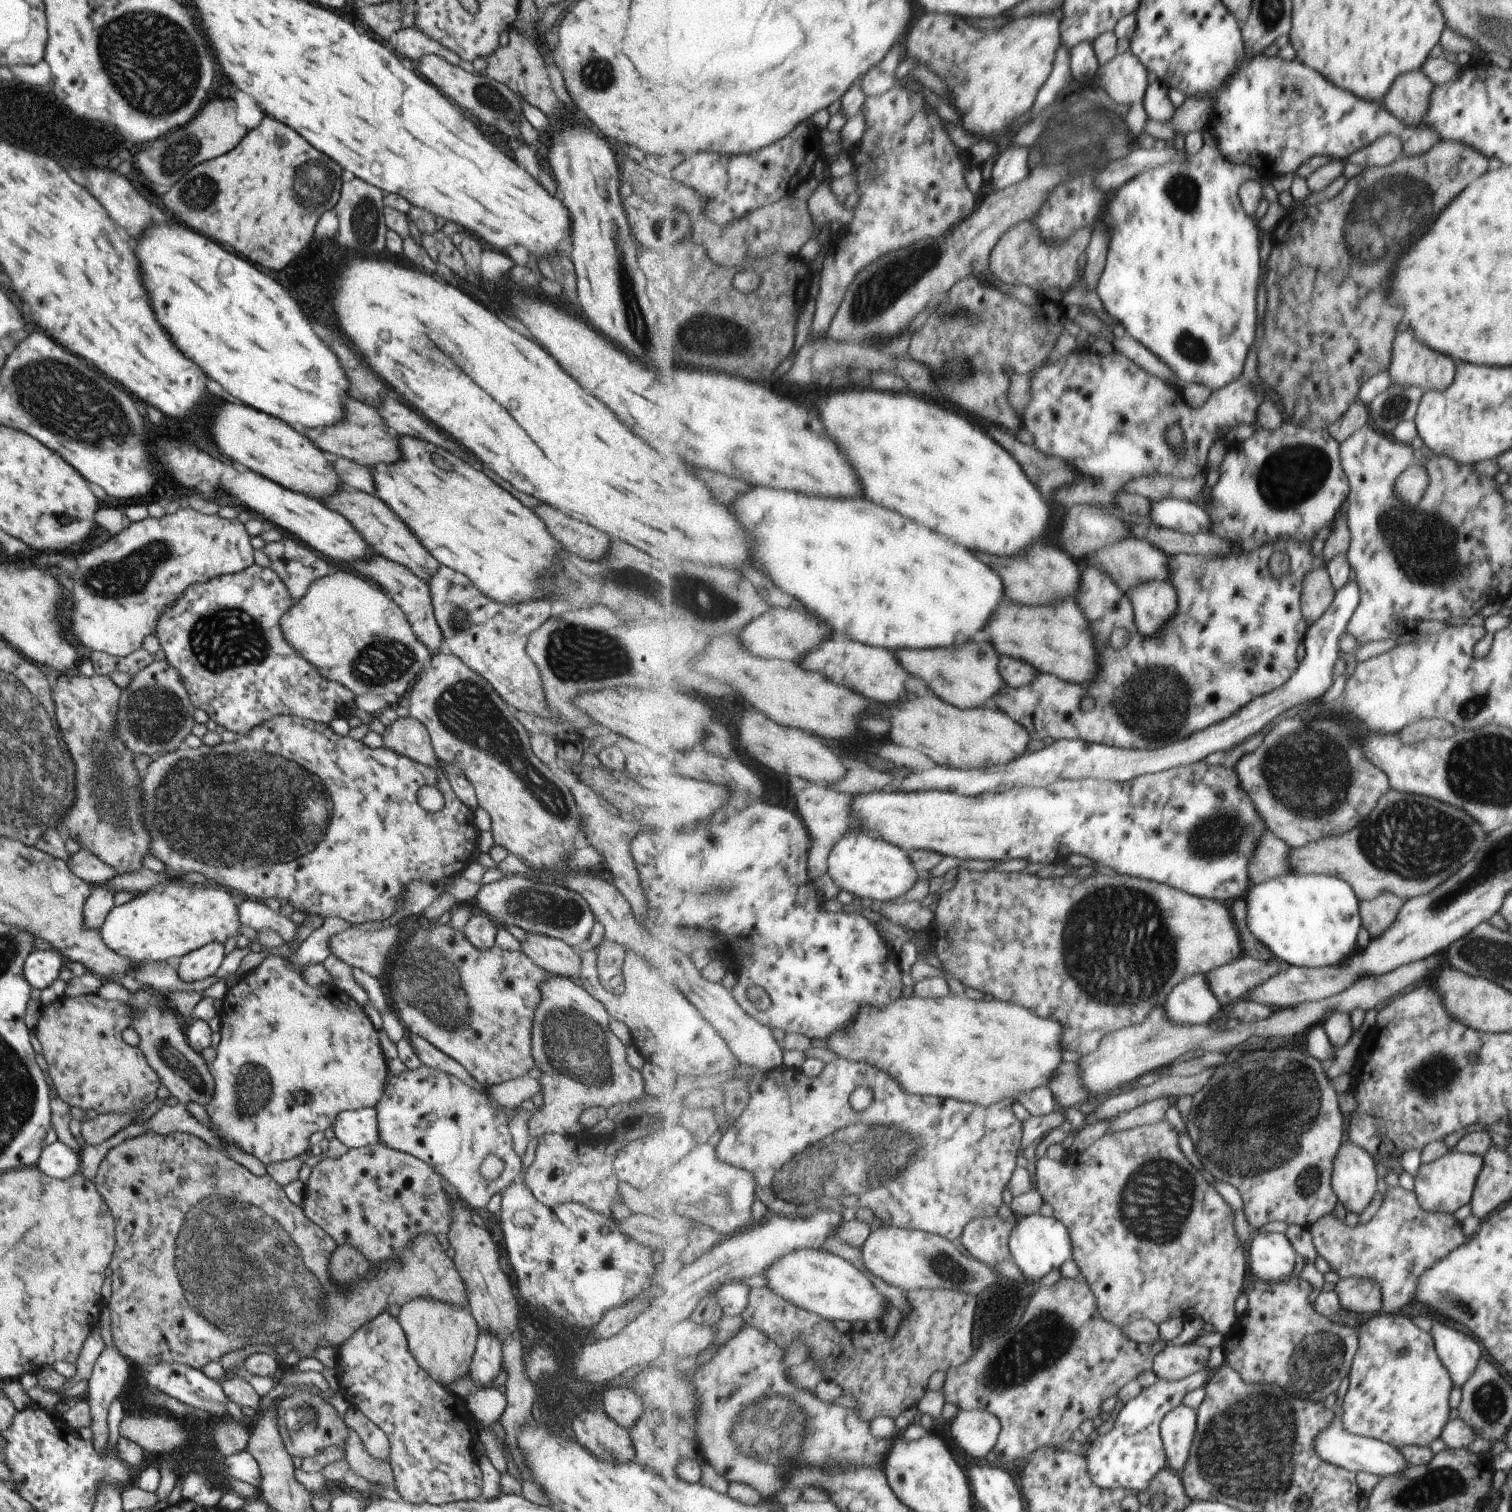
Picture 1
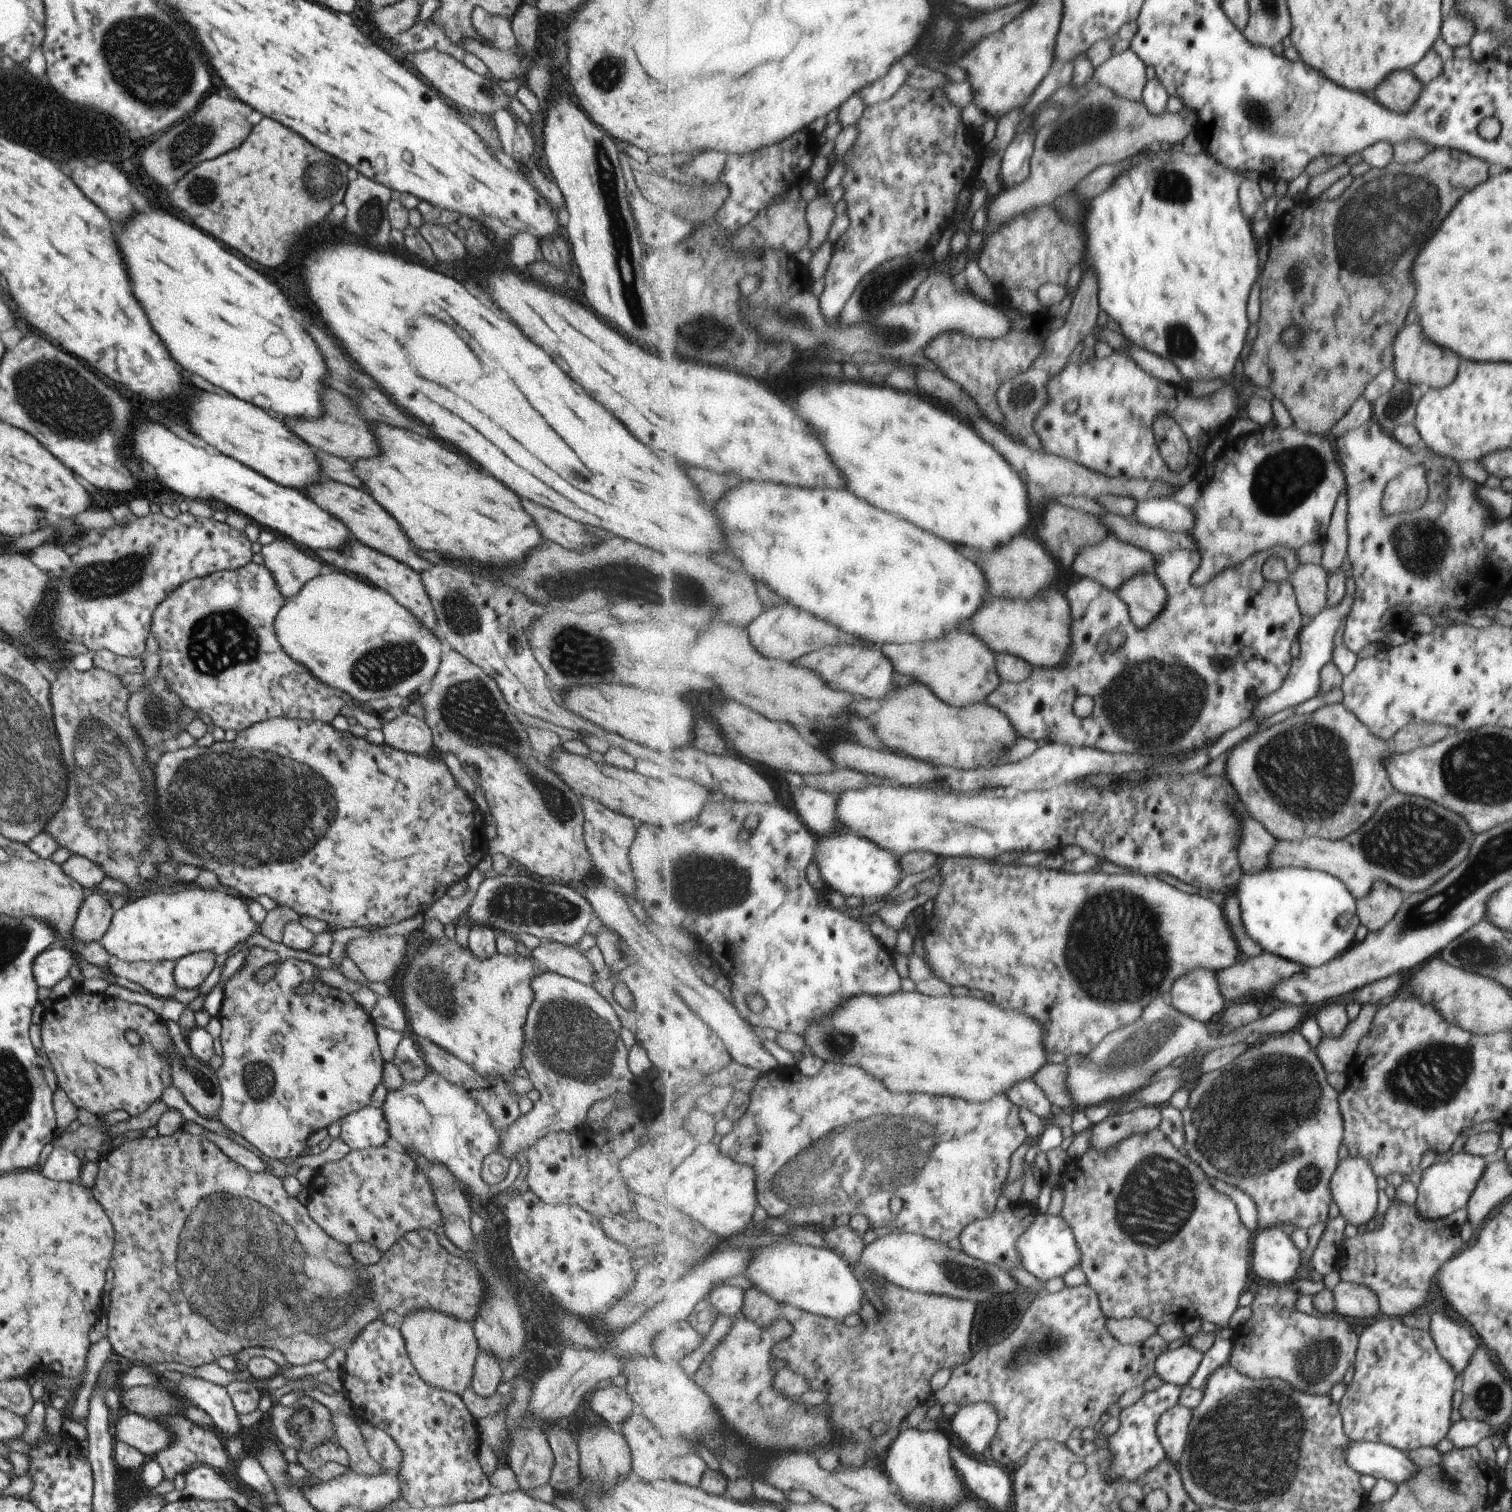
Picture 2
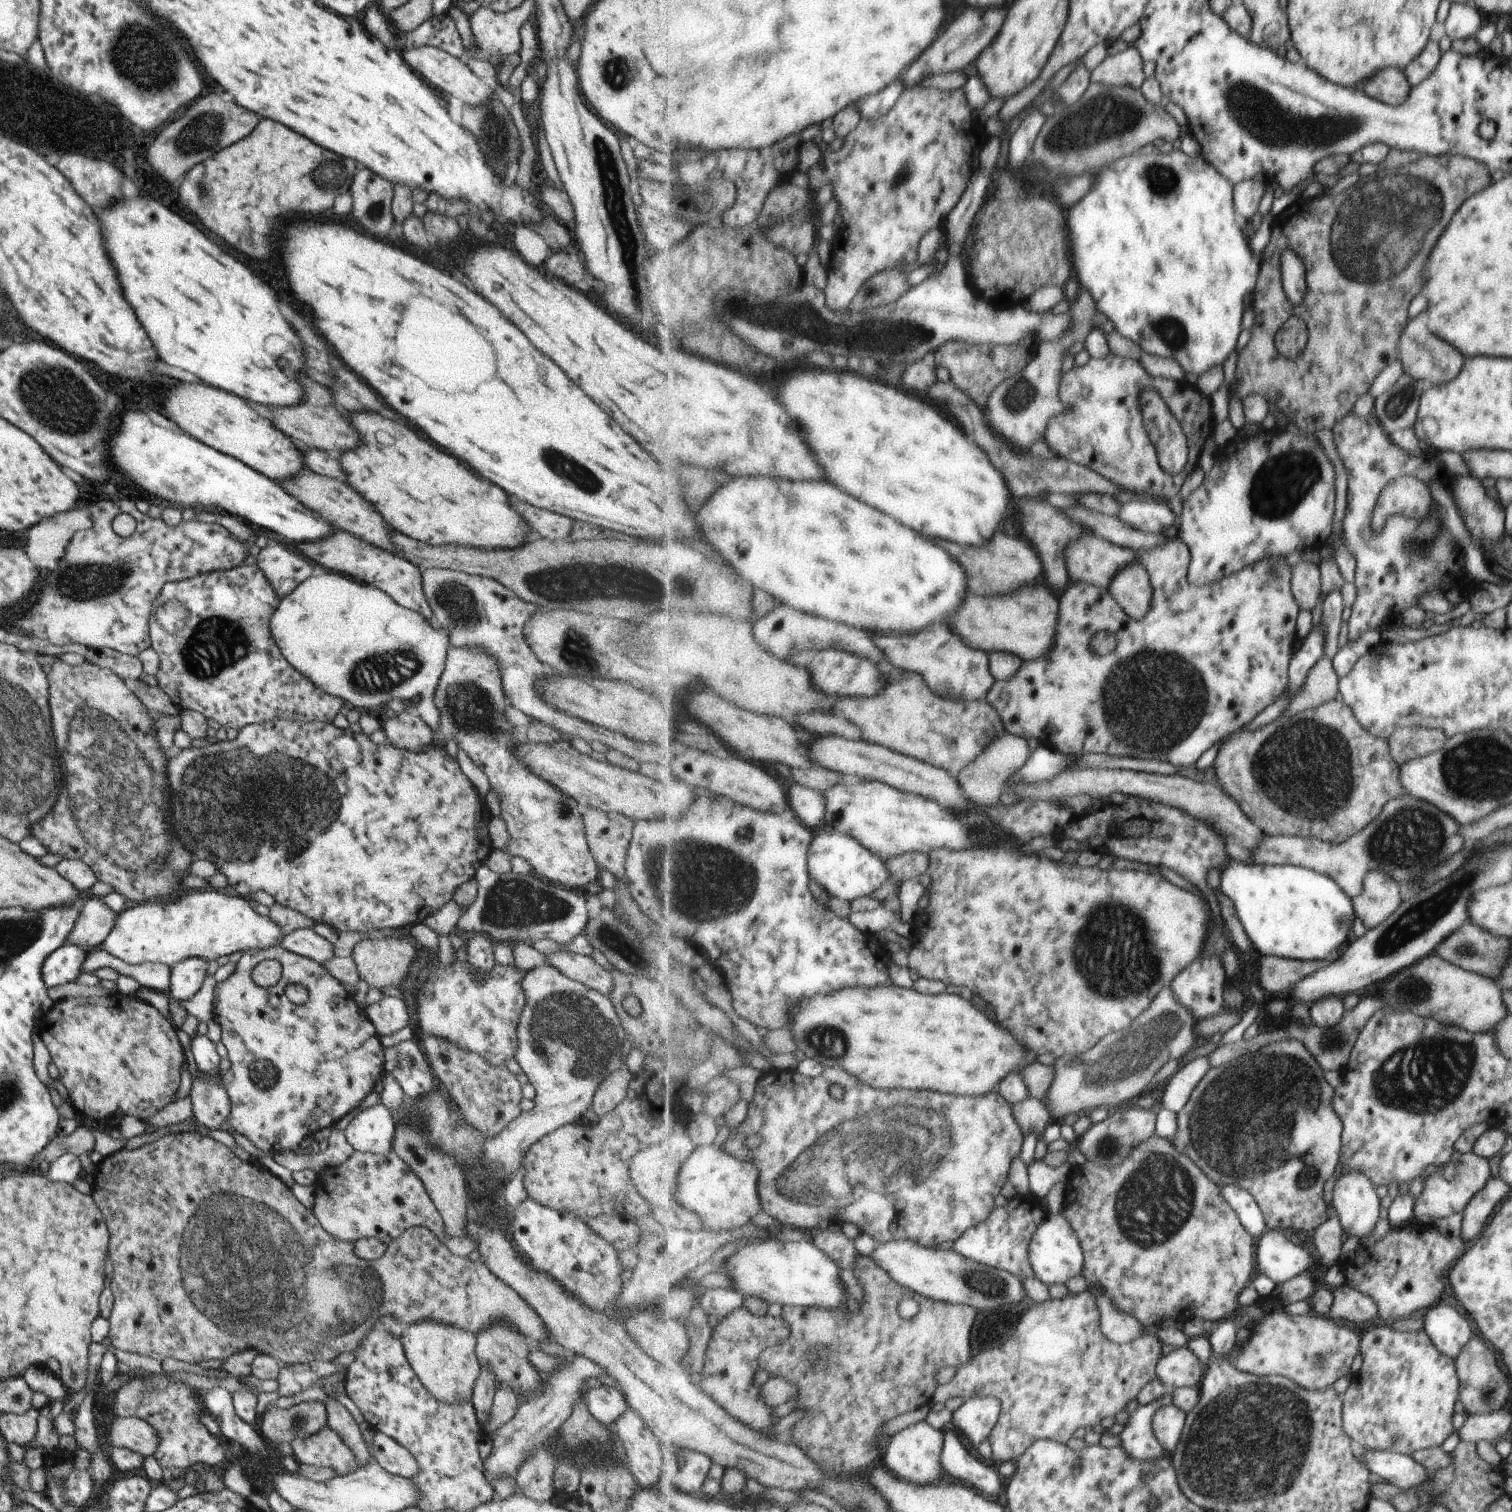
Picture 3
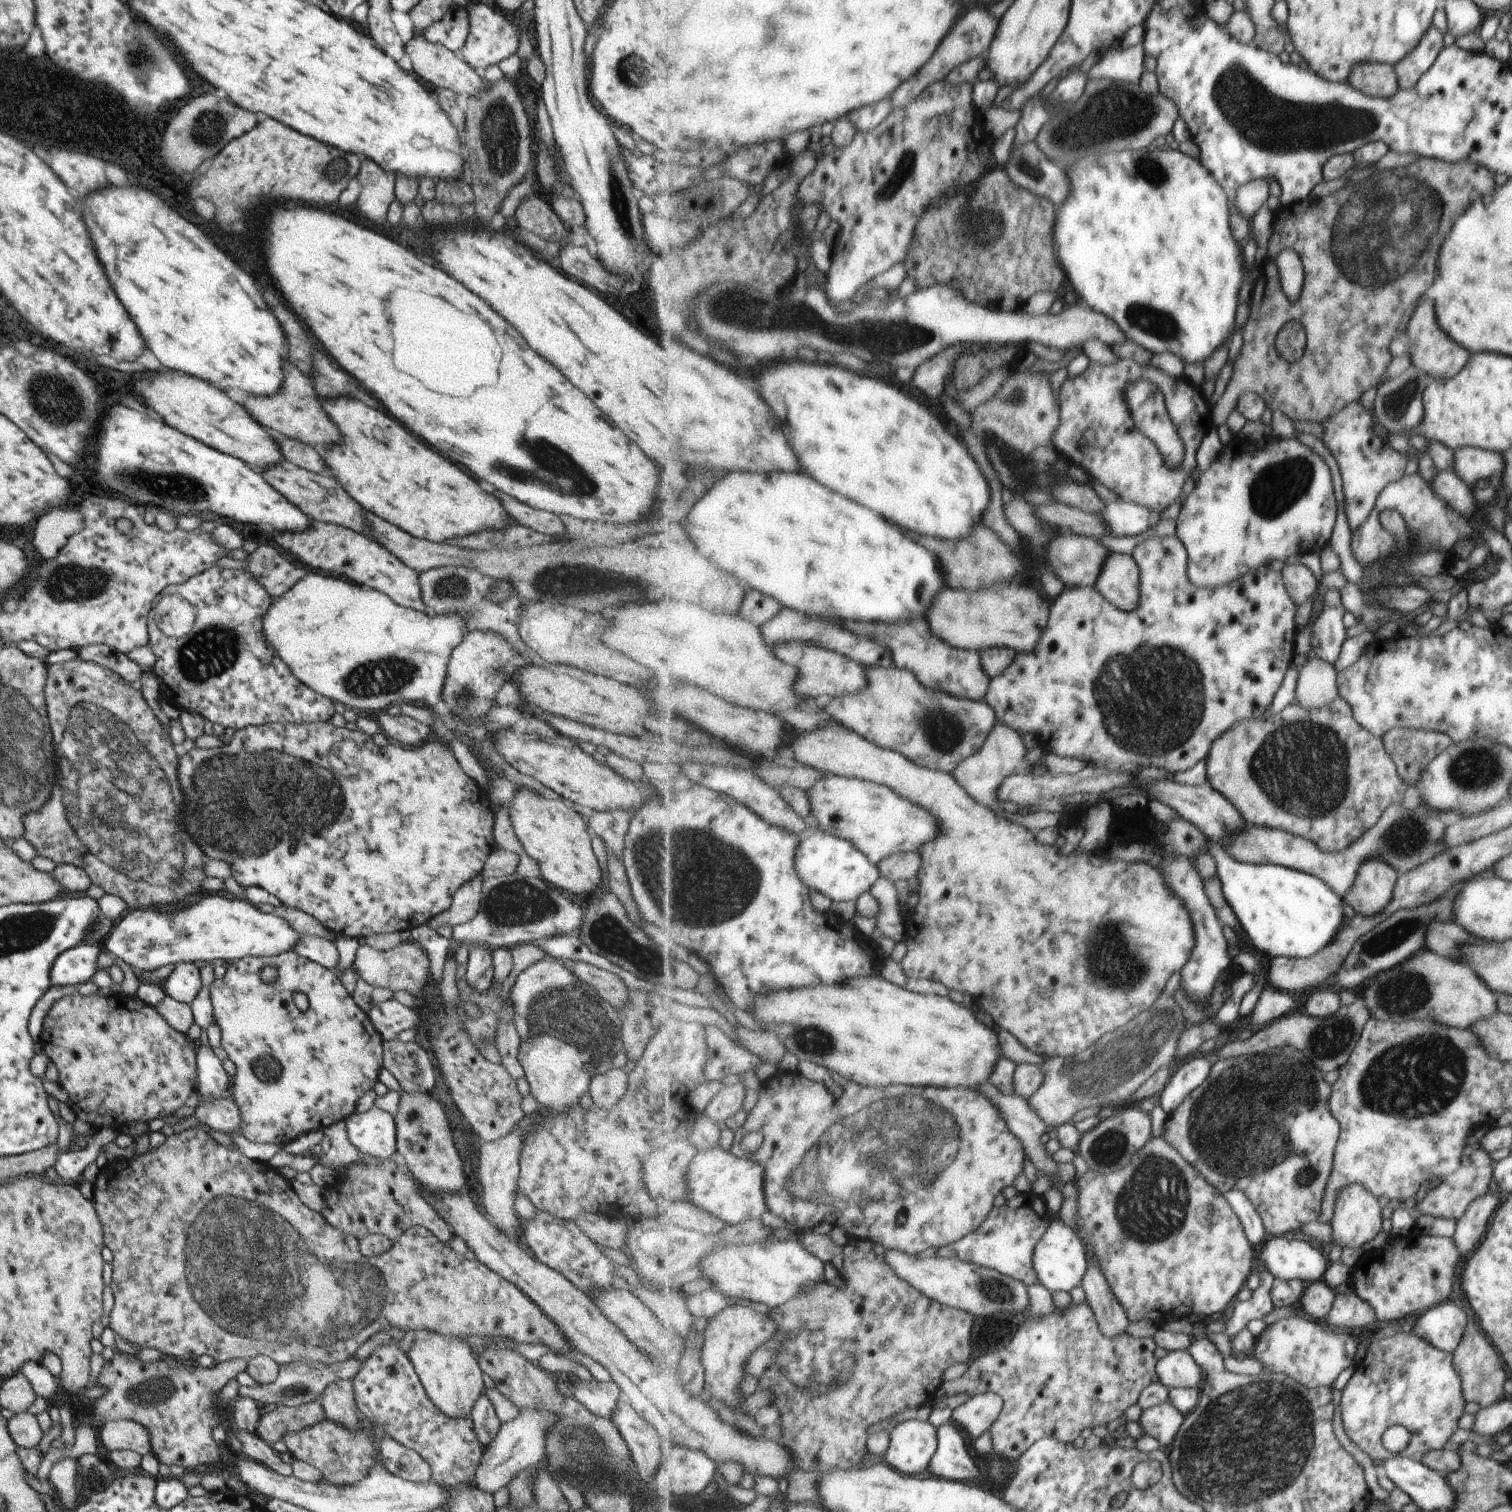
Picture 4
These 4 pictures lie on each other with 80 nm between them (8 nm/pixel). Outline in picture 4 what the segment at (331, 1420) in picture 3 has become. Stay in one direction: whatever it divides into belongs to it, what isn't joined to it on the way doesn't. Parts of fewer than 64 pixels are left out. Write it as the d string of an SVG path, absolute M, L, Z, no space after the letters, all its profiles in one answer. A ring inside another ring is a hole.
M334 1380L328 1384L320 1397L325 1418L348 1428L356 1430L358 1426L359 1410L354 1402L352 1380Z

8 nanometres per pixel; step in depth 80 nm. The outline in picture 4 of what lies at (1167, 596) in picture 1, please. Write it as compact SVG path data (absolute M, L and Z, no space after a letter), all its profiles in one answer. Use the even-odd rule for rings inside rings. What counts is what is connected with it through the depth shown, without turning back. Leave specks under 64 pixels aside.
M1114 552L1108 558L1108 566L1100 576L1098 588L1112 605L1125 612L1136 612L1144 598L1143 569L1130 554Z

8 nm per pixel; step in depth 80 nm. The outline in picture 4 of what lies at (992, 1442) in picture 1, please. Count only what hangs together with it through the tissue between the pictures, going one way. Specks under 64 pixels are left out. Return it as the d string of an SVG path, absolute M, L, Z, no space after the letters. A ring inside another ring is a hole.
M994 1393L980 1394L956 1409L953 1420L977 1440L996 1425L1005 1408L1005 1401Z

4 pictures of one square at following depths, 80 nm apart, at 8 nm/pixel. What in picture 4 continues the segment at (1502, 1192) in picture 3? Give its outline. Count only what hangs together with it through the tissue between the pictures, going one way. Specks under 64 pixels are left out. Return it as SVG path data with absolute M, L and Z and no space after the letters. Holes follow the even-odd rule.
M1489 1191L1473 1202L1466 1209L1464 1216L1456 1221L1456 1232L1451 1240L1459 1246L1461 1254L1467 1254L1476 1248L1496 1208L1498 1208L1498 1200Z

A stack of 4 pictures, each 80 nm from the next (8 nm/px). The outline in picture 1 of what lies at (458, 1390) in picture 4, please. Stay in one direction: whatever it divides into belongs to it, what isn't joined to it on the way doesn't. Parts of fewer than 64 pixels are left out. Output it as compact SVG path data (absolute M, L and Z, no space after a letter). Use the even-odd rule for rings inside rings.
M415 1298L401 1308L397 1321L405 1332L414 1360L430 1379L450 1387L468 1374L480 1333L469 1308Z

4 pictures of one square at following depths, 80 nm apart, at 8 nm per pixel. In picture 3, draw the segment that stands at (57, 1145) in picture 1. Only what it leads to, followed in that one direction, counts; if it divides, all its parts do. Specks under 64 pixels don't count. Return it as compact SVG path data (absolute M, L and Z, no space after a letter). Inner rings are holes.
M65 1153L50 1162L47 1178L52 1181L66 1182L72 1184L78 1192L91 1196L93 1187L83 1179L83 1168L78 1155Z

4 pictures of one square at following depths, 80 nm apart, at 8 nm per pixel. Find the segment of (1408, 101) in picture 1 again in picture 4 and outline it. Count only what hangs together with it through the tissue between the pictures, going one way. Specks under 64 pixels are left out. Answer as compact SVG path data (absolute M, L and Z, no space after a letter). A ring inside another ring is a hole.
M1360 64L1356 72L1352 72L1348 85L1366 93L1367 96L1394 98L1399 91L1399 74L1392 65Z

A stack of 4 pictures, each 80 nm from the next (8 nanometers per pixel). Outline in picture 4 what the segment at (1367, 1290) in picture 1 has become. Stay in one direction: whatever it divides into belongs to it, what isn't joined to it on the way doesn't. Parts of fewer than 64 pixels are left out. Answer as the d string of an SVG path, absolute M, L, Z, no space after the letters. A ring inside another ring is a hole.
M1340 1294L1326 1323L1332 1324L1332 1327L1339 1326L1340 1330L1349 1331L1373 1329L1377 1325L1372 1306L1356 1294Z

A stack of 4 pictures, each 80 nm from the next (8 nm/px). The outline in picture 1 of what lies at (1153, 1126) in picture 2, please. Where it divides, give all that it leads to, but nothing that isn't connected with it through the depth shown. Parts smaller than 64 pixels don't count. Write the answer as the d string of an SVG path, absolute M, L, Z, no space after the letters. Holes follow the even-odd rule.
M1160 1099L1148 1104L1143 1104L1126 1114L1121 1114L1117 1119L1110 1120L1111 1128L1108 1133L1129 1131L1144 1125L1157 1125L1164 1121L1168 1108L1175 1104L1170 1099Z

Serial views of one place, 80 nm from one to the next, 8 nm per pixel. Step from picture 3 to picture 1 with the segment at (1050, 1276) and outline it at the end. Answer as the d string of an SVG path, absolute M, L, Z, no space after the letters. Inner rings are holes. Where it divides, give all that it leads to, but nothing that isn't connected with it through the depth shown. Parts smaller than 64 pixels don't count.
M1040 1213L1019 1219L1015 1234L1011 1238L1011 1249L1015 1262L1022 1267L1024 1274L1035 1281L1042 1280L1054 1271L1060 1271L1068 1260L1075 1258L1072 1236L1066 1223L1056 1216L1048 1217Z

